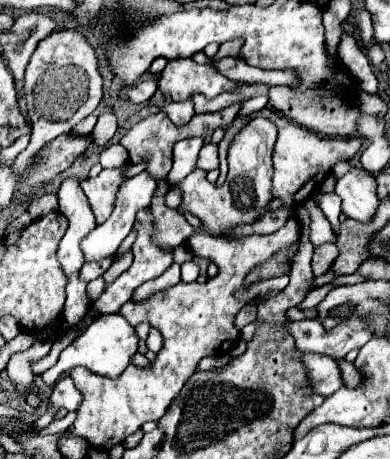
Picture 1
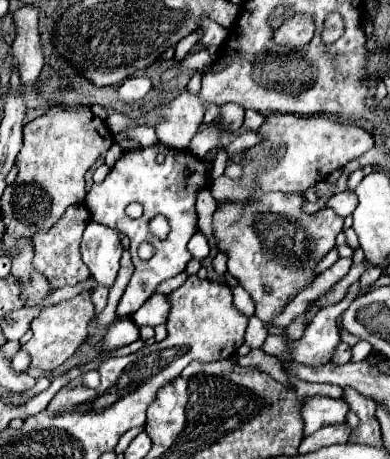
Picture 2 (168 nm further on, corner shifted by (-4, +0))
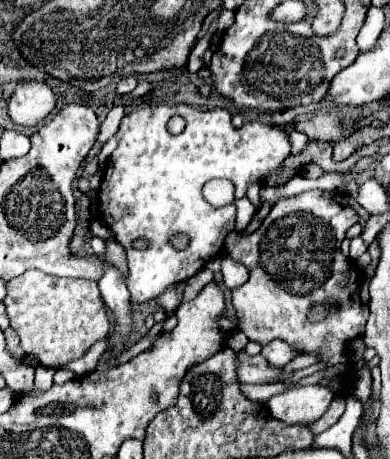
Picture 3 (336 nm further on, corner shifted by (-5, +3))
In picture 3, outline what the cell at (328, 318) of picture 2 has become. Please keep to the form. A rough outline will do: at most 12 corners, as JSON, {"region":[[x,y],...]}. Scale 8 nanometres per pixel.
{"region":[[273,340],[261,348],[269,366],[283,368],[295,358],[291,346]]}

